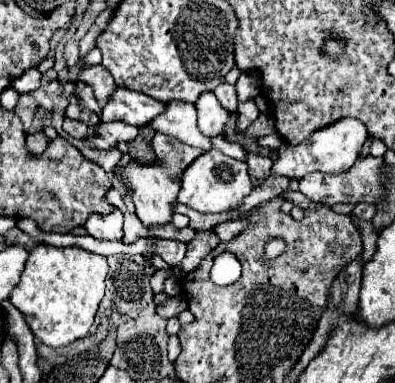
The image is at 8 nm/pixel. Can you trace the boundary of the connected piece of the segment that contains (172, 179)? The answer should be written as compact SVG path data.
M156 133L154 135L152 147L154 147L158 163L154 163L154 165L142 165L142 163L130 161L128 167L126 167L126 171L124 171L126 179L122 179L122 183L132 189L132 201L136 205L136 215L142 221L144 227L166 225L166 223L172 221L174 207L178 205L176 197L178 197L178 191L180 191L182 173L184 173L184 169L194 159L198 159L204 153L202 149L190 147L190 145L178 141L176 137L170 137L170 135L164 135L164 133Z

